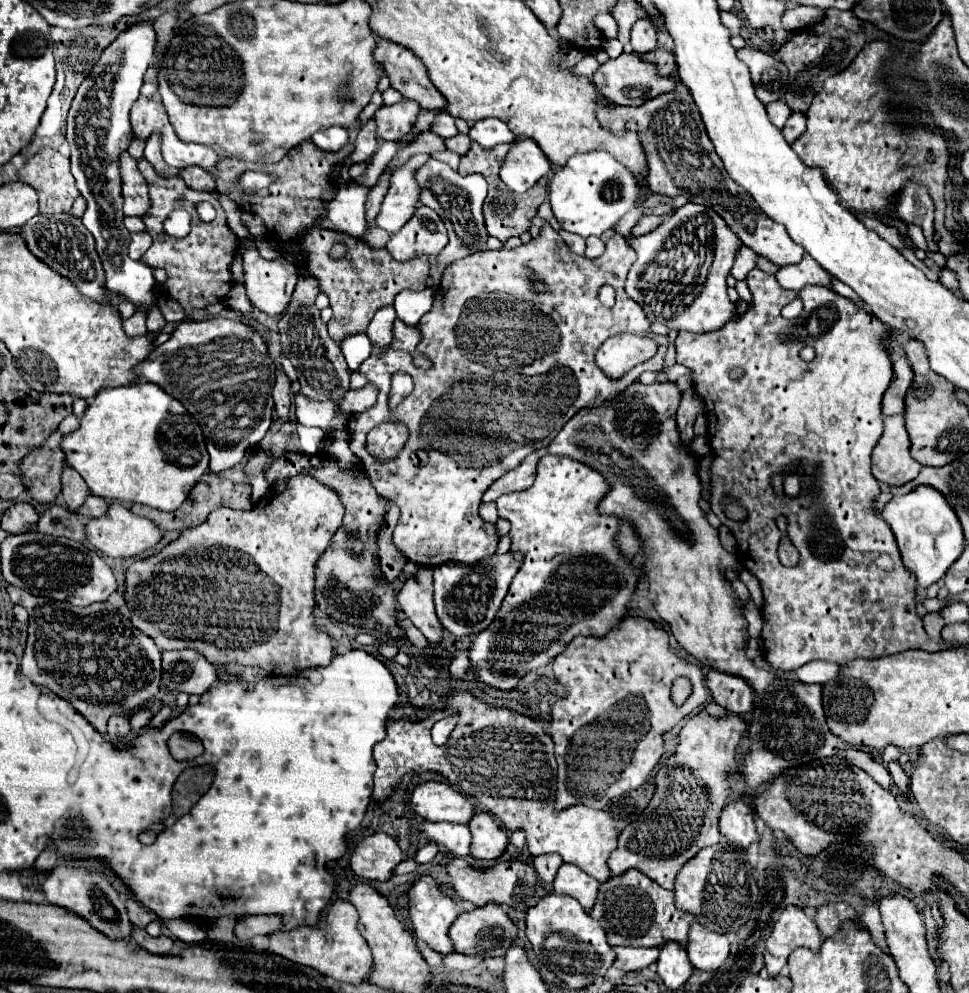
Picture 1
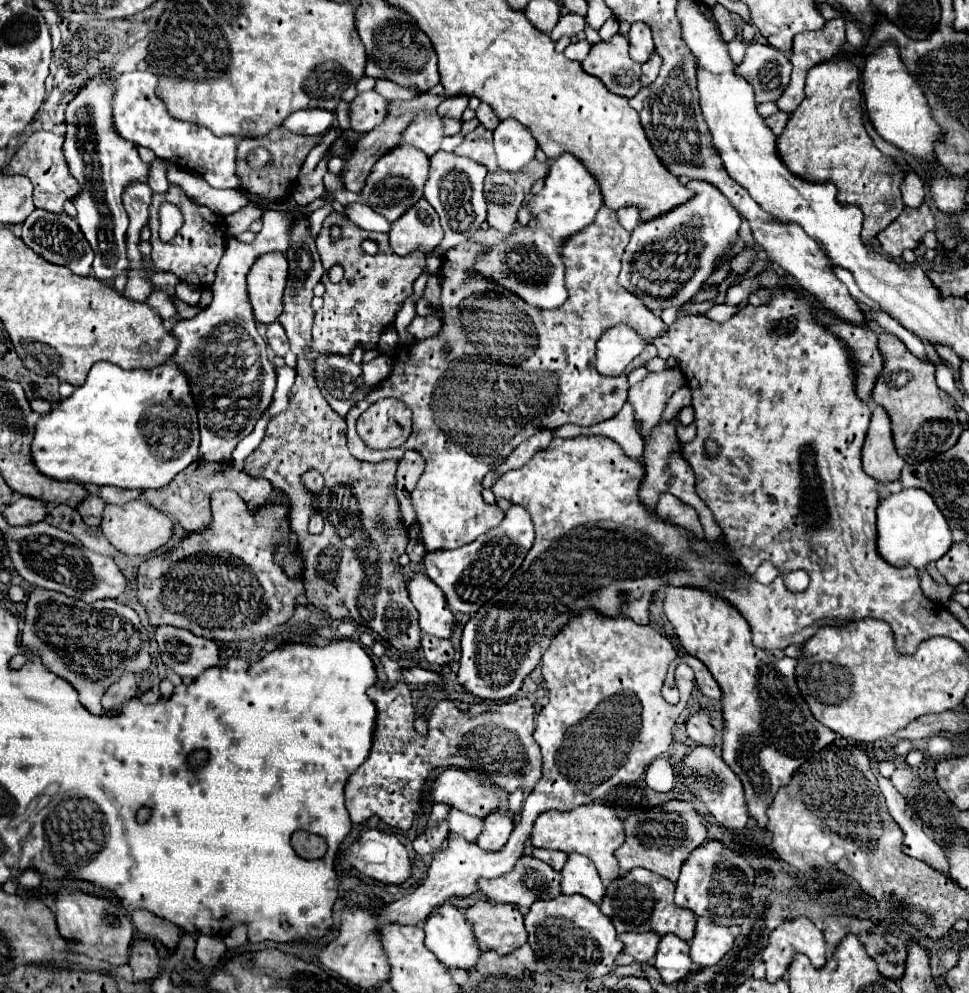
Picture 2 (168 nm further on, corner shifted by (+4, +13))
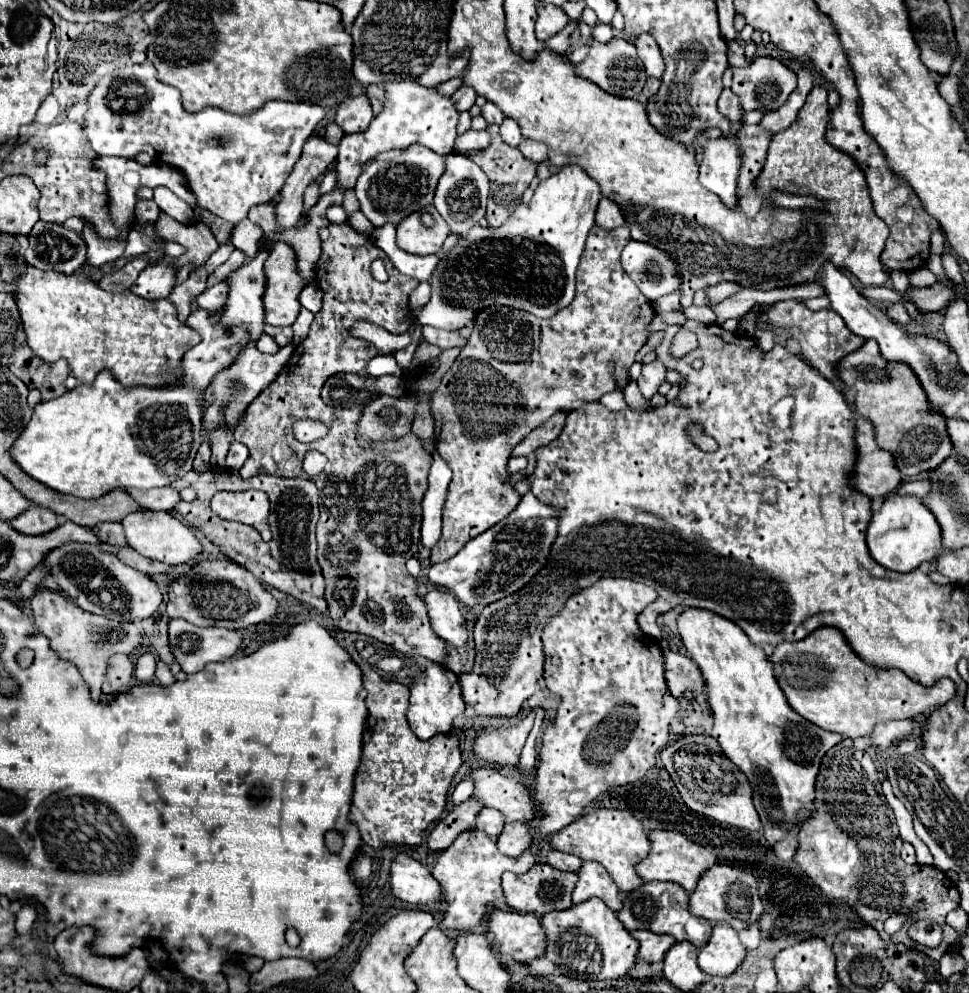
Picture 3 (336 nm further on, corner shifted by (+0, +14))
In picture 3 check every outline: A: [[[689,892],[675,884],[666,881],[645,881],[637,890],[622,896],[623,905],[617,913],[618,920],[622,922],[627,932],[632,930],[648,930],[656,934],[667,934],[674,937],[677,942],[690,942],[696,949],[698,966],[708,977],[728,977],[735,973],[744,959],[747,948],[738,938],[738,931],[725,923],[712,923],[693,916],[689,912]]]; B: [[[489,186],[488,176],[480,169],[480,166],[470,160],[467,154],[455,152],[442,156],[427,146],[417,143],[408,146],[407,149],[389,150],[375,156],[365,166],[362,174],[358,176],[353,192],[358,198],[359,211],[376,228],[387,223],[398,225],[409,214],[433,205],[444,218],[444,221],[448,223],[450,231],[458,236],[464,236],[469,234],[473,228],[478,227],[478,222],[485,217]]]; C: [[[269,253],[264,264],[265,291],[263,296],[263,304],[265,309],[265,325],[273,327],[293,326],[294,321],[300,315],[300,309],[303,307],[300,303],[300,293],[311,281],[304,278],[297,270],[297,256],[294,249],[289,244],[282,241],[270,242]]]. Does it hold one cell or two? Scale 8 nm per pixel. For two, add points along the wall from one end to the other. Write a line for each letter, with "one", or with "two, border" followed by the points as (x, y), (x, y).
A: two, border (713, 925), (708, 940), (698, 948)
B: two, border (445, 156), (444, 170), (438, 178), (435, 187), (432, 198), (433, 204)
C: one

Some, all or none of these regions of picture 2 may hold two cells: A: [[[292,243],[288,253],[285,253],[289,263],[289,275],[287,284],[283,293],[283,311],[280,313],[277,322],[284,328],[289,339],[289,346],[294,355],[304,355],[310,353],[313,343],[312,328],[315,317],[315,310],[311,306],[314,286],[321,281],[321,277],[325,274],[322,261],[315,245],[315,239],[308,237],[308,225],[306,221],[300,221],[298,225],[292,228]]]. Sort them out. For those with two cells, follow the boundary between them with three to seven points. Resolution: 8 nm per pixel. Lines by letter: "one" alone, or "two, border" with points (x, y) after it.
A: one

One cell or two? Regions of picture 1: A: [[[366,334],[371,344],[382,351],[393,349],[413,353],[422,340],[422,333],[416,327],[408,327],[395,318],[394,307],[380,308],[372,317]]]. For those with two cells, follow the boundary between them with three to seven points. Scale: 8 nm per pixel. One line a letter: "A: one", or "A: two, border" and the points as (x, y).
A: two, border (396, 318), (392, 324), (390, 348)

